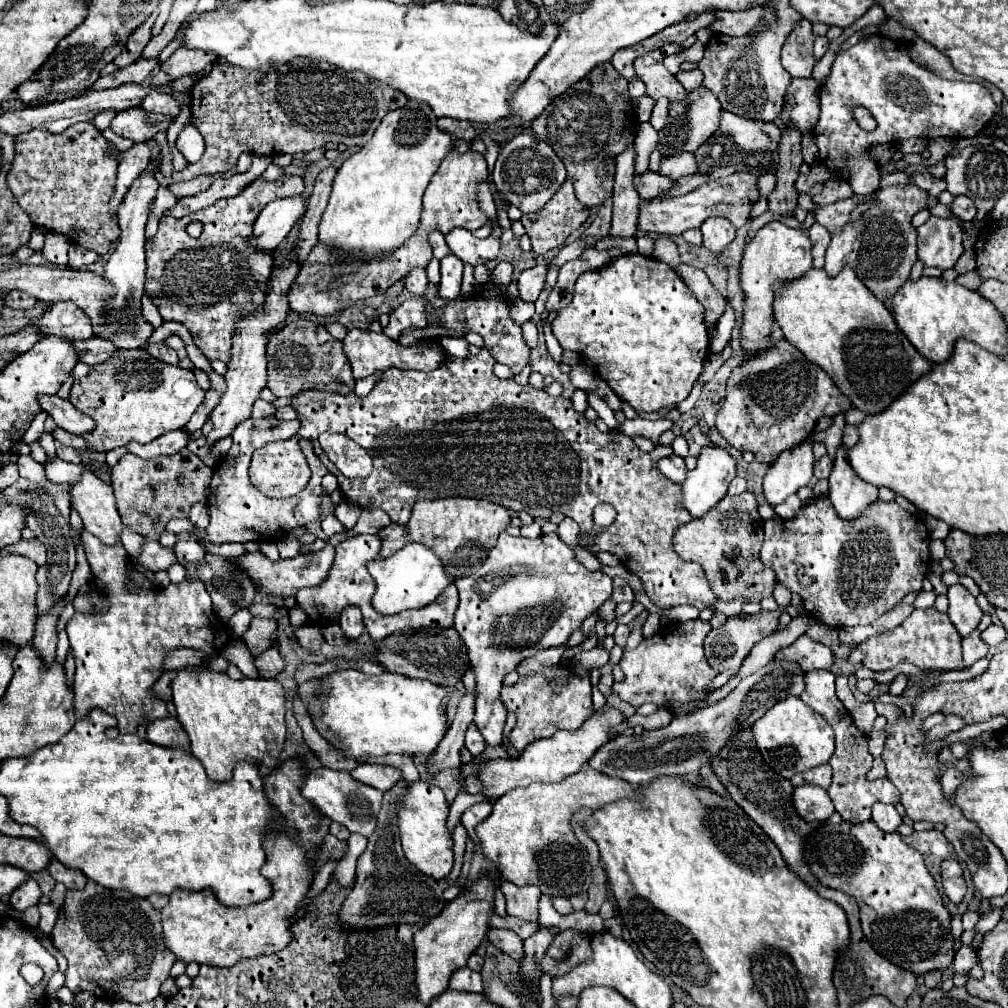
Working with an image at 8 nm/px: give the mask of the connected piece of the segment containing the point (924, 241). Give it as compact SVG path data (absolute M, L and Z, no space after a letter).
M956 216L936 218L918 226L918 260L924 266L948 270L962 254L962 226Z

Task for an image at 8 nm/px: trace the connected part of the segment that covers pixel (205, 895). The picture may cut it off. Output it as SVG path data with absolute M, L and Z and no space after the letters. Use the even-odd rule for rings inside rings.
M300 758L278 764L264 778L264 794L288 828L278 826L278 830L270 830L262 844L266 850L266 864L262 866L261 873L272 884L272 898L250 906L224 906L214 898L210 888L200 892L178 890L170 896L168 906L162 908L162 926L166 948L170 948L178 960L230 968L244 958L274 954L292 940L292 918L314 880L310 860L320 850L324 836L328 834L328 826L332 824L328 816L302 796L300 790L304 778L306 772ZM292 832L298 834L298 840L294 840Z

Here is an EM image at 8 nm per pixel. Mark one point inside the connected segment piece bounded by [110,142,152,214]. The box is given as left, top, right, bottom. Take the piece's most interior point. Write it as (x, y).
(133, 162)

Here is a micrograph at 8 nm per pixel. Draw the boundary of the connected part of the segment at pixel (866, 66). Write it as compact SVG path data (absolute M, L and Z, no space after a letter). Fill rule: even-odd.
M868 36L862 38L856 46L848 48L846 52L840 52L834 60L832 72L826 78L826 82L820 88L820 118L814 126L814 138L818 144L820 164L824 164L828 170L844 170L842 176L852 186L854 194L872 194L880 188L880 170L874 158L870 156L870 148L876 144L894 144L908 138L968 138L976 136L996 114L1000 112L998 104L994 102L990 90L976 82L956 82L956 80L942 80L934 72L926 70L924 66L916 64L910 54L908 46L902 46L886 36ZM862 106L866 108L872 118L876 120L876 128L872 132L866 132L858 126L854 118L854 108Z

